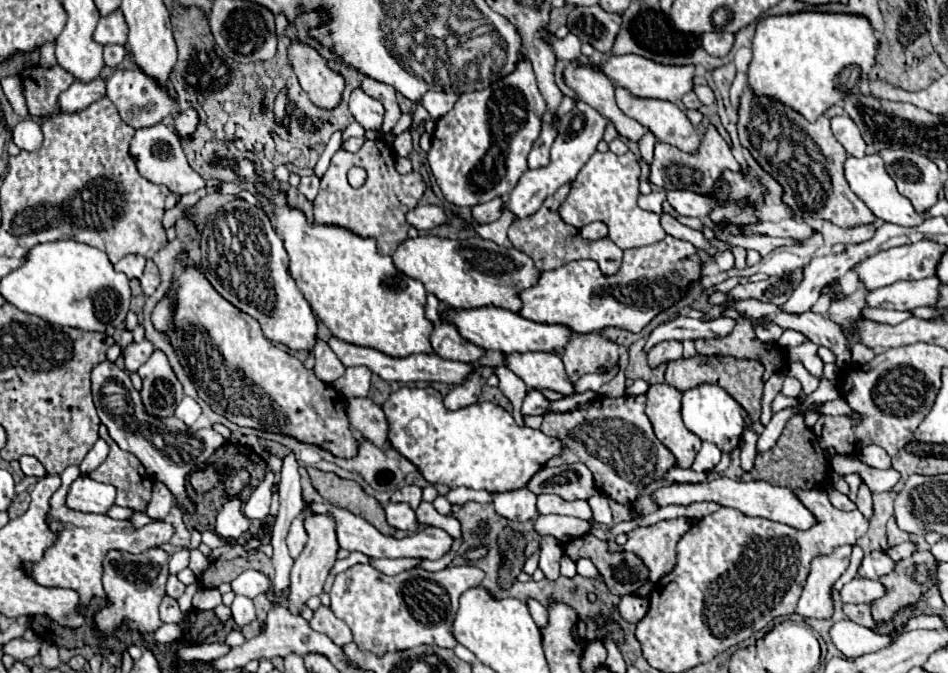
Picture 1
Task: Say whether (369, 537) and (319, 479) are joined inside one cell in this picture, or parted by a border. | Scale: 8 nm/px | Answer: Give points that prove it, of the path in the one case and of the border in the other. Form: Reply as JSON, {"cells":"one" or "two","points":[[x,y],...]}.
{"cells":"two","points":[[306,478],[311,478],[313,488],[329,504],[344,508],[349,510],[351,514],[366,518],[369,524],[372,524],[385,536],[394,536]]}

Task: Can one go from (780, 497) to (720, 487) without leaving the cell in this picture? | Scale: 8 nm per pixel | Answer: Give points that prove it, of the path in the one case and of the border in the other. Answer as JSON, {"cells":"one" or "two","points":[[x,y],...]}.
{"cells":"one","points":[[772,495]]}

